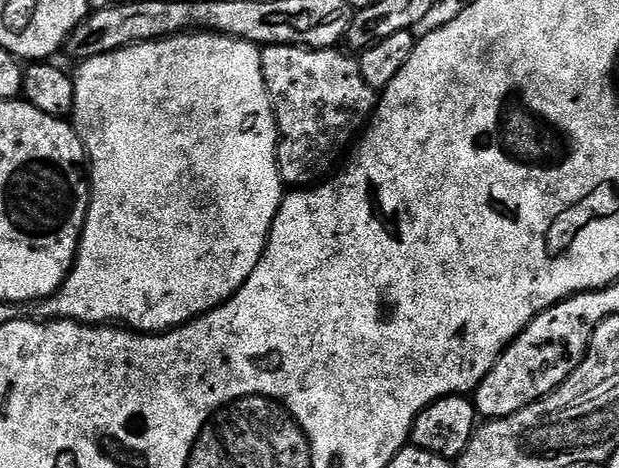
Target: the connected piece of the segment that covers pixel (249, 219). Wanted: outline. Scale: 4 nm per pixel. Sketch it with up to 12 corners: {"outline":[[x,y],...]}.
{"outline":[[262,49],[86,59],[46,317],[161,334],[253,276],[285,187]]}

